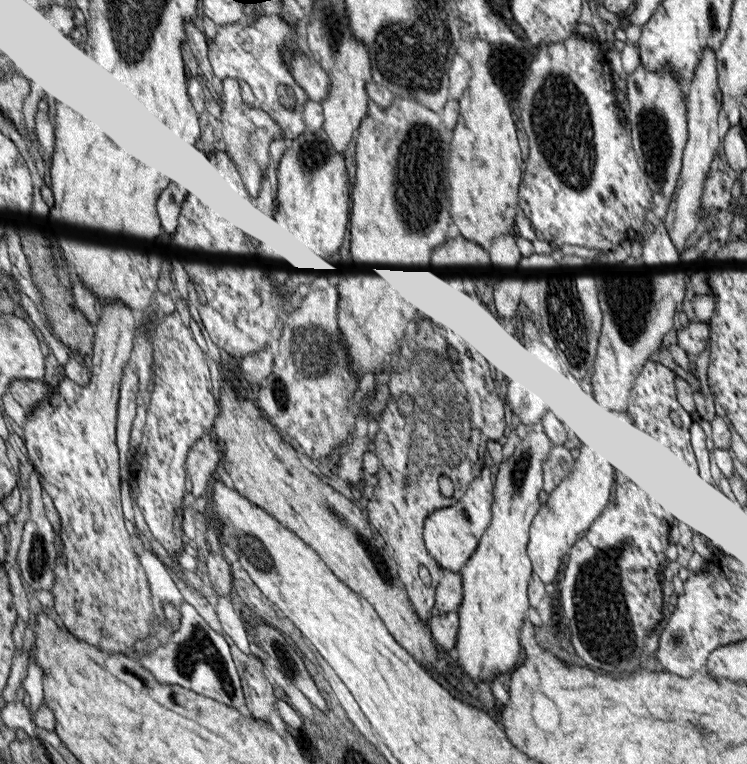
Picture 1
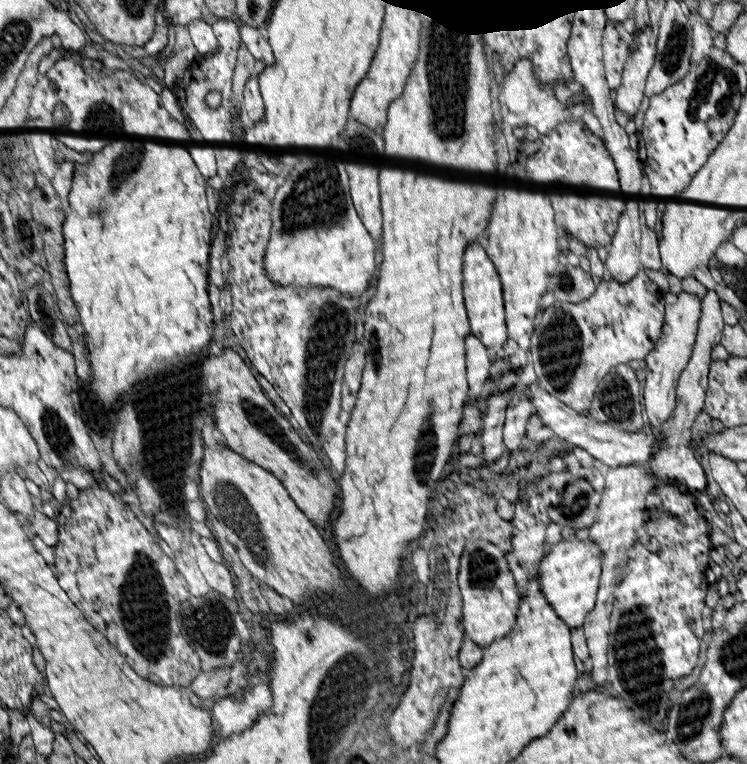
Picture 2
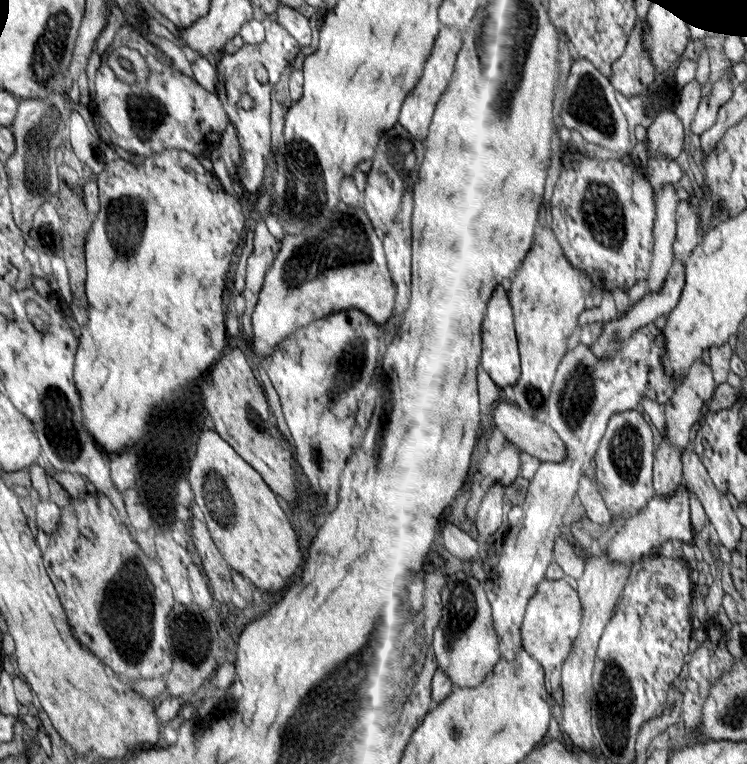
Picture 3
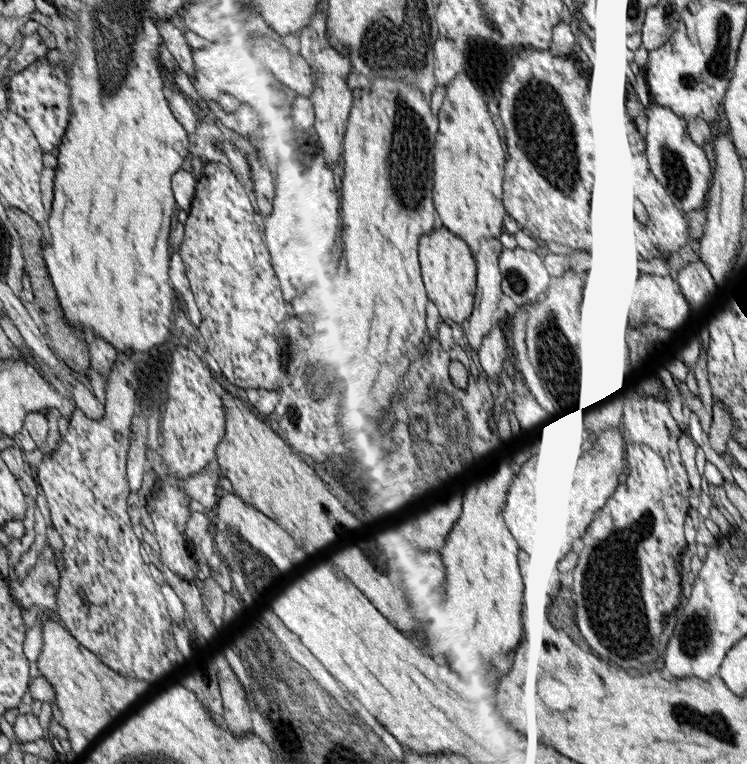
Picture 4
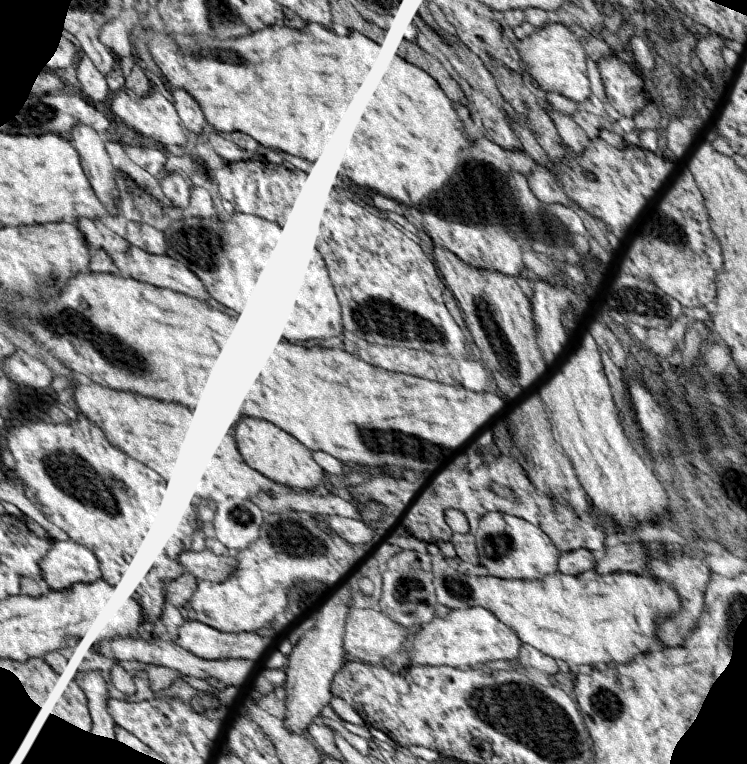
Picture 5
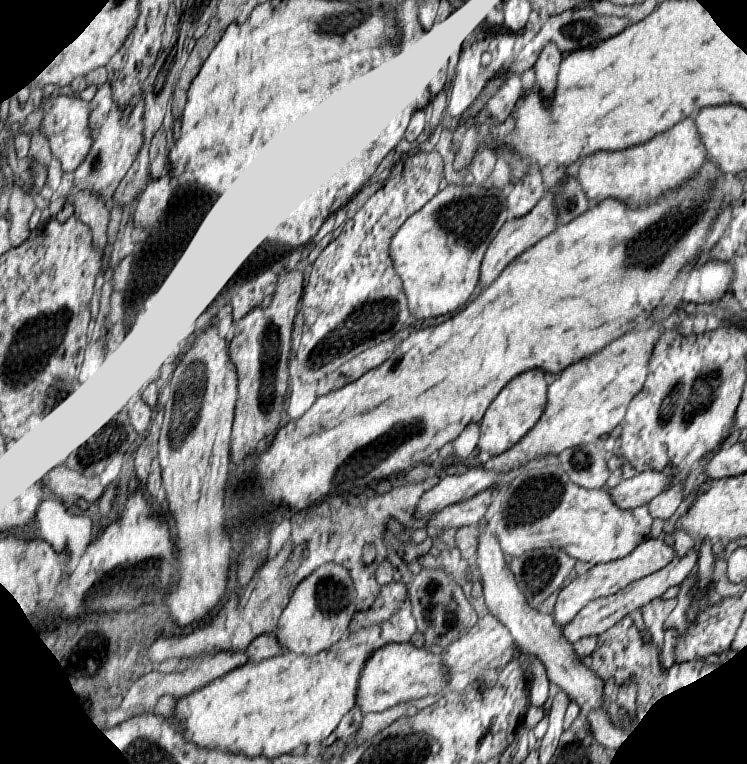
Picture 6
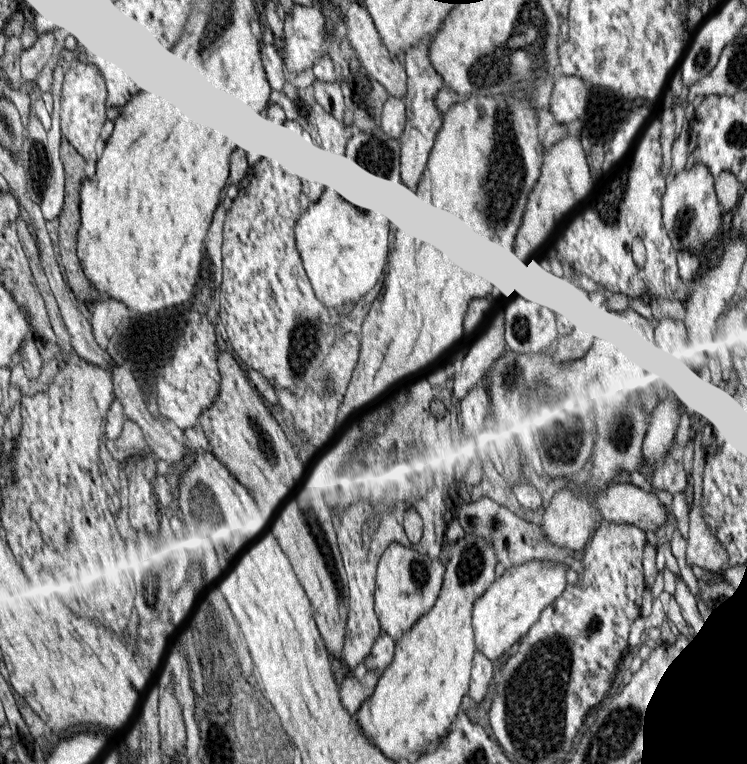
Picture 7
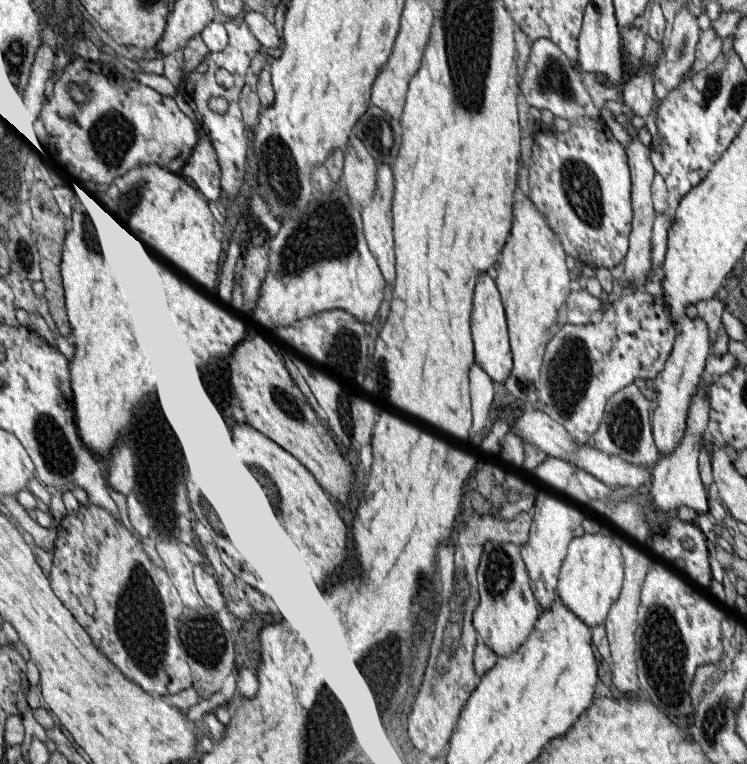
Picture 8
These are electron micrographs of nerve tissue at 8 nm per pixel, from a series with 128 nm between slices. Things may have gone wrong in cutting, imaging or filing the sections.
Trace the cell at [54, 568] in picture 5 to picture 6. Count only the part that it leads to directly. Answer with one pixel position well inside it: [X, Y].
[734, 460]

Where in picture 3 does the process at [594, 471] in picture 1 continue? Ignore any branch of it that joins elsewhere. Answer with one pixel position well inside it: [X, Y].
[552, 616]

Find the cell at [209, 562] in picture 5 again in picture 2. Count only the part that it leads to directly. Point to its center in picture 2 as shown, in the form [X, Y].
[585, 46]

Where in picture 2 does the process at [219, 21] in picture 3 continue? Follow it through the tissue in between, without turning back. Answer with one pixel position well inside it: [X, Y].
[186, 4]

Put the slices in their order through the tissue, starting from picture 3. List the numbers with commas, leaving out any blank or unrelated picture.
3, 8, 2, 6, 5, 7, 4, 1

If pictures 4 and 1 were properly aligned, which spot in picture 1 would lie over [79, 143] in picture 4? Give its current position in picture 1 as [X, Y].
[75, 176]

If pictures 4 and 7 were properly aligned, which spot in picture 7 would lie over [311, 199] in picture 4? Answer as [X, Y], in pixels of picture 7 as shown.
[366, 217]

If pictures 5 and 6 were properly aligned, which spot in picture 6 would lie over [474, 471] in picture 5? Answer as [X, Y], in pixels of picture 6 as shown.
[324, 504]

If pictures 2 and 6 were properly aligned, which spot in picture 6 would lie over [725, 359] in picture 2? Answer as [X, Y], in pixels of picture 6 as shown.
[637, 630]

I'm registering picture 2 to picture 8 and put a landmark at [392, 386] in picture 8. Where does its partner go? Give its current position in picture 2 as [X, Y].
[391, 365]

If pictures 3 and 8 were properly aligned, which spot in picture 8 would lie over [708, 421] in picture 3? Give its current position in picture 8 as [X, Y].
[713, 392]

